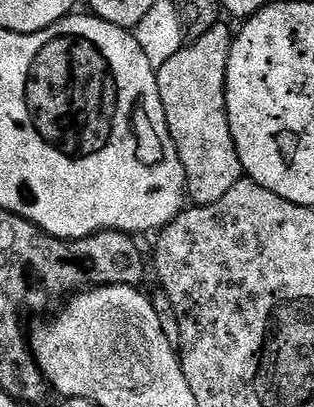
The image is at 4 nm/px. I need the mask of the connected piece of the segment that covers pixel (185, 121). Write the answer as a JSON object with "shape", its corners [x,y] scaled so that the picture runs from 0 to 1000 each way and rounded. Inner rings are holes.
{"shape":[[[717,59],[678,64],[650,88],[596,101],[535,157],[497,172],[535,324],[586,403],[592,474],[621,506],[701,491],[777,435],[720,273],[720,179],[742,106],[739,74]]]}

